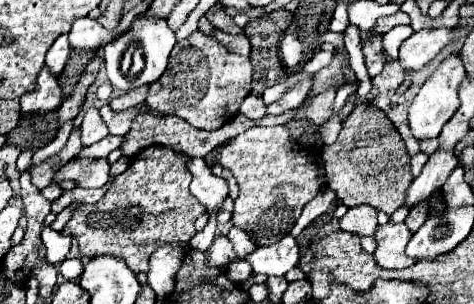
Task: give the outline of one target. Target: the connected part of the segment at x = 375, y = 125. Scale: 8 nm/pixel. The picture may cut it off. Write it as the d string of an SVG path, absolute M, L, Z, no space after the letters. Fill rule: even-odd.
M357 104L349 118L343 122L343 130L335 144L323 146L325 172L329 178L329 188L337 192L339 200L353 208L369 204L377 210L393 214L401 204L405 204L407 190L413 182L411 176L411 156L405 150L405 142L389 118L385 118L375 106Z

